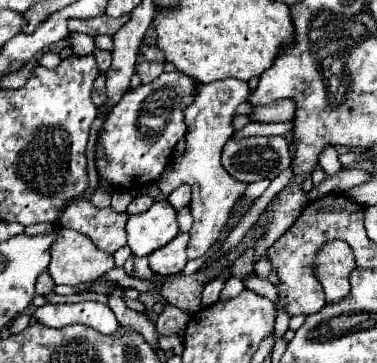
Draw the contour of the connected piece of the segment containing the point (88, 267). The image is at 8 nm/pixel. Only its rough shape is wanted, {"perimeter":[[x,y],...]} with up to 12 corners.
{"perimeter":[[59,228],[49,252],[55,284],[75,286],[113,268],[113,256]]}

